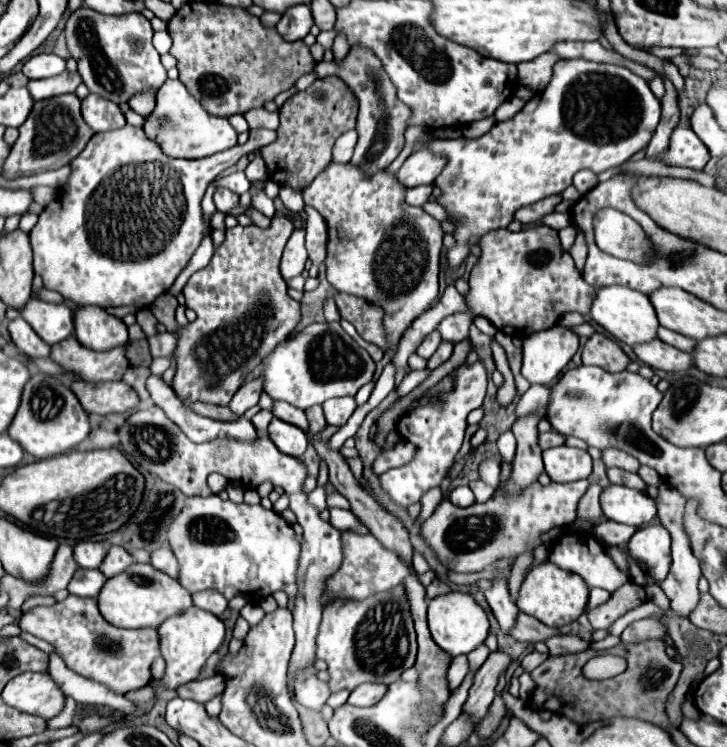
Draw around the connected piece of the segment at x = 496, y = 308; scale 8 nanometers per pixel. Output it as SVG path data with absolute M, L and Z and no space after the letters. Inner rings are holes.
M534 225L534 227L522 229L518 233L512 233L508 229L496 229L496 231L488 231L486 235L482 235L478 247L482 253L478 257L478 263L470 271L470 279L468 279L470 289L464 295L468 309L442 319L442 323L438 325L438 331L442 333L444 341L452 341L452 343L464 341L468 337L468 329L470 329L474 317L486 317L498 331L502 331L510 337L526 339L528 335L532 335L536 331L550 329L552 325L556 325L564 313L570 313L570 311L576 311L580 315L590 313L592 301L596 297L596 289L590 287L582 279L570 253L562 249L558 231L554 231L546 225Z

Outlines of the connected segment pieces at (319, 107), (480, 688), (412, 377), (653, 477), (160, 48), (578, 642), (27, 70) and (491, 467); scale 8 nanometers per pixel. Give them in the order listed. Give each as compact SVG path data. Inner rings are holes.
M340 77L316 79L306 91L290 97L280 107L278 139L268 147L260 149L260 155L266 163L268 179L302 193L308 183L312 183L312 179L330 163L330 151L334 141L342 133L354 129L356 113L358 101Z
M494 651L490 653L490 657L486 659L486 663L478 669L476 677L474 677L474 685L470 687L468 699L462 707L462 711L470 717L472 727L476 727L490 711L490 705L496 697L496 683L498 683L498 675L500 671L508 669L510 665L510 657L502 651Z
M422 369L422 371L408 371L406 375L404 375L404 379L396 385L396 393L398 393L398 397L404 397L404 395L408 395L414 387L418 387L426 377L428 377L428 369Z
M640 467L638 475L640 475L648 485L652 485L652 487L658 487L658 483L662 483L662 477L660 477L654 469L650 469L650 467Z
M158 31L158 33L154 33L154 47L156 47L156 51L158 51L160 55L168 53L170 45L172 45L172 39L170 39L170 35L168 35L166 31Z
M558 635L550 641L546 641L550 655L566 655L566 653L580 653L584 649L590 647L588 641L584 641L582 637L576 635Z
M52 53L32 55L22 67L22 73L28 79L46 79L46 77L60 75L64 71L66 71L66 61L58 55L52 55Z
M486 459L480 465L480 479L486 481L488 485L492 485L492 487L498 487L498 483L500 483L500 463L494 461L494 459Z

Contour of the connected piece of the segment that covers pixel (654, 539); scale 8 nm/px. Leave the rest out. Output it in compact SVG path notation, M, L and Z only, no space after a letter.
M648 525L638 529L630 543L628 555L656 581L662 583L670 571L670 533L662 525Z

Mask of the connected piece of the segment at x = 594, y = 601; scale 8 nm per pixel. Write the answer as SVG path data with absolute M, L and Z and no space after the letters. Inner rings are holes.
M590 589L588 609L592 609L592 607L598 607L598 605L606 603L606 601L608 601L608 597L610 597L610 593L608 593L608 591L604 591L604 589Z

